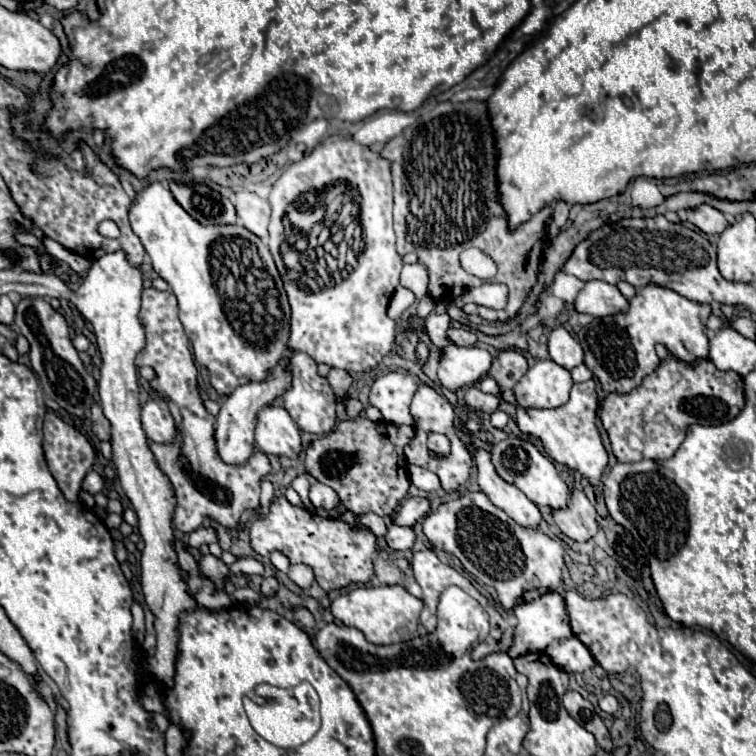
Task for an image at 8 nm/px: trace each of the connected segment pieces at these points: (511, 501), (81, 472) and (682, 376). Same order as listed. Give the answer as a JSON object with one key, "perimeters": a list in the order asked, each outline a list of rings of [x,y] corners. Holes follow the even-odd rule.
{"perimeters":[[[[468,443],[468,449],[472,449],[476,467],[478,467],[478,485],[480,489],[490,497],[490,501],[496,507],[502,507],[516,523],[522,527],[538,527],[542,515],[538,507],[514,485],[506,483],[492,463],[492,453],[484,447],[476,447]]],[[[48,411],[44,417],[44,455],[46,455],[48,469],[50,469],[52,477],[56,479],[64,497],[68,501],[78,501],[82,481],[84,481],[86,473],[92,469],[94,459],[96,459],[96,451],[90,445],[90,441],[86,439],[86,435],[80,433],[78,429],[74,429],[72,425],[68,425],[64,419],[60,419],[54,411]]],[[[656,345],[656,351],[660,357],[658,369],[646,375],[640,387],[628,393],[610,393],[600,411],[612,453],[620,463],[640,459],[664,461],[678,451],[688,425],[728,423],[744,407],[744,379],[738,373],[720,371],[710,359],[696,359],[694,365],[680,361],[664,345]],[[630,437],[640,441],[630,441]]]]}

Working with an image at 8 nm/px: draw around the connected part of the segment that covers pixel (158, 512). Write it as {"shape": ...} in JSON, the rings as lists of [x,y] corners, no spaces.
{"shape":[[[124,251],[106,253],[104,257],[96,259],[80,283],[80,287],[72,293],[70,301],[78,307],[78,311],[92,323],[98,349],[102,355],[102,369],[98,381],[98,393],[102,399],[102,409],[106,419],[112,425],[112,453],[114,465],[120,477],[120,485],[128,499],[134,505],[134,511],[140,521],[140,533],[144,539],[142,551],[142,591],[144,601],[156,615],[156,633],[158,633],[158,647],[154,661],[148,661],[146,669],[154,673],[164,685],[170,687],[174,677],[174,659],[176,659],[176,641],[178,641],[178,615],[182,611],[190,611],[196,607],[196,601],[182,581],[176,553],[172,549],[172,511],[174,511],[174,491],[170,481],[158,465],[154,463],[154,455],[148,449],[146,435],[140,425],[140,401],[138,401],[138,377],[136,377],[136,355],[146,345],[146,333],[140,325],[140,297],[144,289],[144,275],[138,265],[132,265],[126,259]]]}

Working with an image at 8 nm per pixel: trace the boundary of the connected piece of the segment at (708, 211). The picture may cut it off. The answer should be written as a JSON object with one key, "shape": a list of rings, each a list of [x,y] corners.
{"shape":[[[698,205],[694,209],[688,209],[686,221],[696,225],[706,235],[720,235],[728,227],[724,213],[720,213],[718,209],[710,207],[710,205]]]}

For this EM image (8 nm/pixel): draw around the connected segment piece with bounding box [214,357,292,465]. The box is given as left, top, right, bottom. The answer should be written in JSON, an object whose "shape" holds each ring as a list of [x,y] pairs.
{"shape":[[[282,357],[266,375],[266,379],[258,381],[258,383],[246,383],[240,385],[238,389],[234,389],[222,403],[220,413],[216,415],[216,439],[218,439],[218,453],[222,455],[222,459],[226,463],[244,463],[250,457],[254,443],[254,423],[256,423],[256,413],[260,407],[272,403],[274,399],[278,399],[284,391],[288,391],[290,385],[290,377],[292,371],[288,369],[290,365],[290,357]]]}

